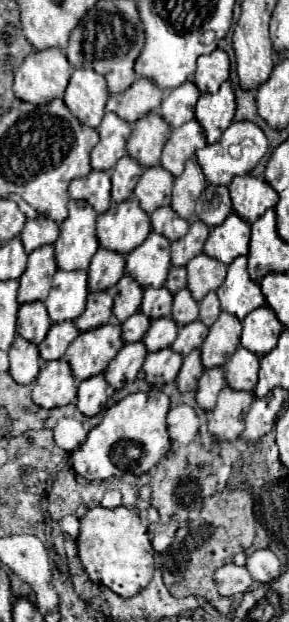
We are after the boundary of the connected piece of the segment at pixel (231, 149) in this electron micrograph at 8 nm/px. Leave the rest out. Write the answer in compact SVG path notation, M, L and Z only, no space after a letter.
M233 122L221 136L217 144L207 144L195 154L197 164L201 166L205 180L215 186L227 186L235 176L245 176L249 174L257 162L265 156L267 152L267 138L263 130L253 124L253 122Z

